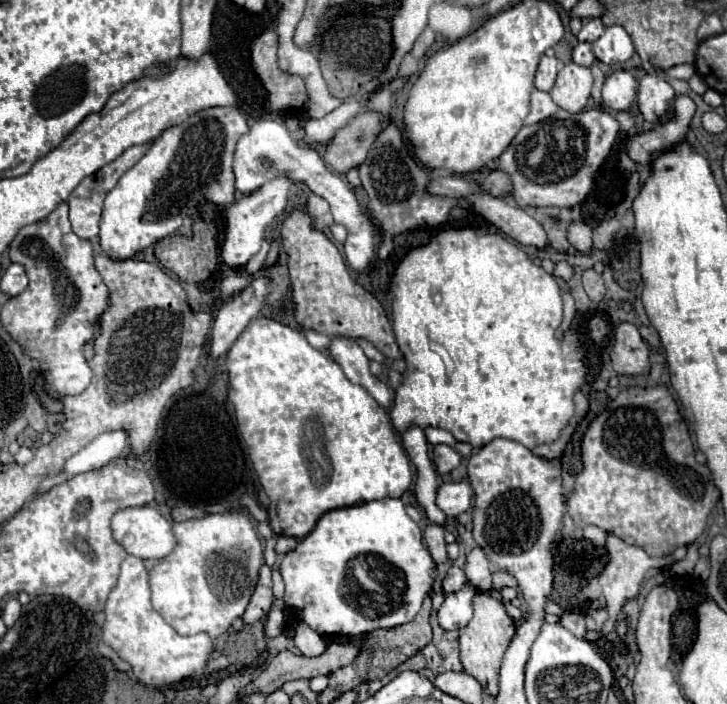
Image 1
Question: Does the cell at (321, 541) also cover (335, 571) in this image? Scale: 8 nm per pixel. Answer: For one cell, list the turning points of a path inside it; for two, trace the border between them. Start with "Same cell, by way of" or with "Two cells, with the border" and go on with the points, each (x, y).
Same cell, by way of (339, 569)

